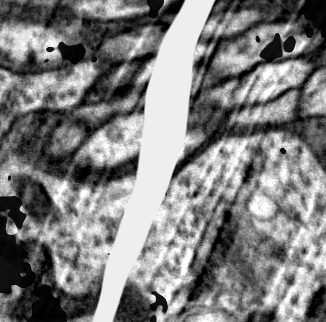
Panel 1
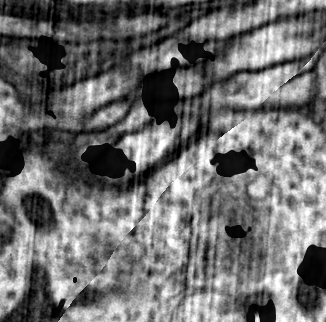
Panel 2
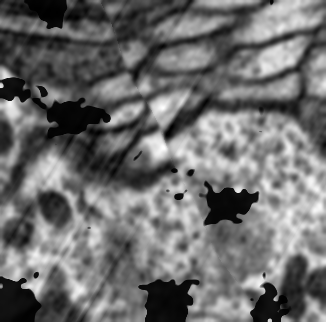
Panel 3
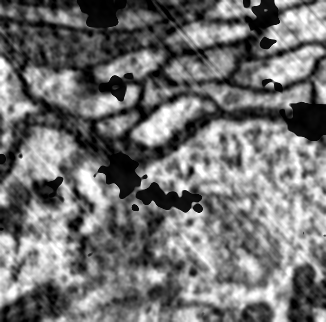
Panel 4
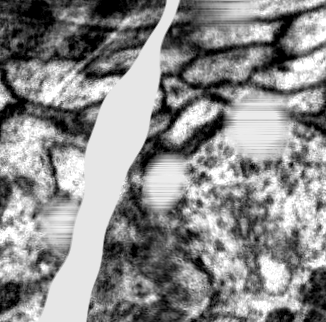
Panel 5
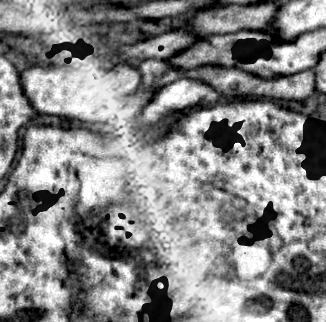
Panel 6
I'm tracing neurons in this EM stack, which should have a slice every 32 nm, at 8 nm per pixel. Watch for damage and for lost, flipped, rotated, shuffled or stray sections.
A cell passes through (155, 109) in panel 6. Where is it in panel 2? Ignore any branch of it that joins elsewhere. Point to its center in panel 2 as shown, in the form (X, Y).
(138, 152)

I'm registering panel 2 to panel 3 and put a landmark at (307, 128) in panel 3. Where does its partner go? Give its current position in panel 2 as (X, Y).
(324, 127)

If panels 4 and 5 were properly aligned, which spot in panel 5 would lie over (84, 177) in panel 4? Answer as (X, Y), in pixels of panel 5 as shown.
(64, 170)

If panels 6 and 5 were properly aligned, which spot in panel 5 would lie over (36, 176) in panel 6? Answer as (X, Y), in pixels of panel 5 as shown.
(11, 161)

